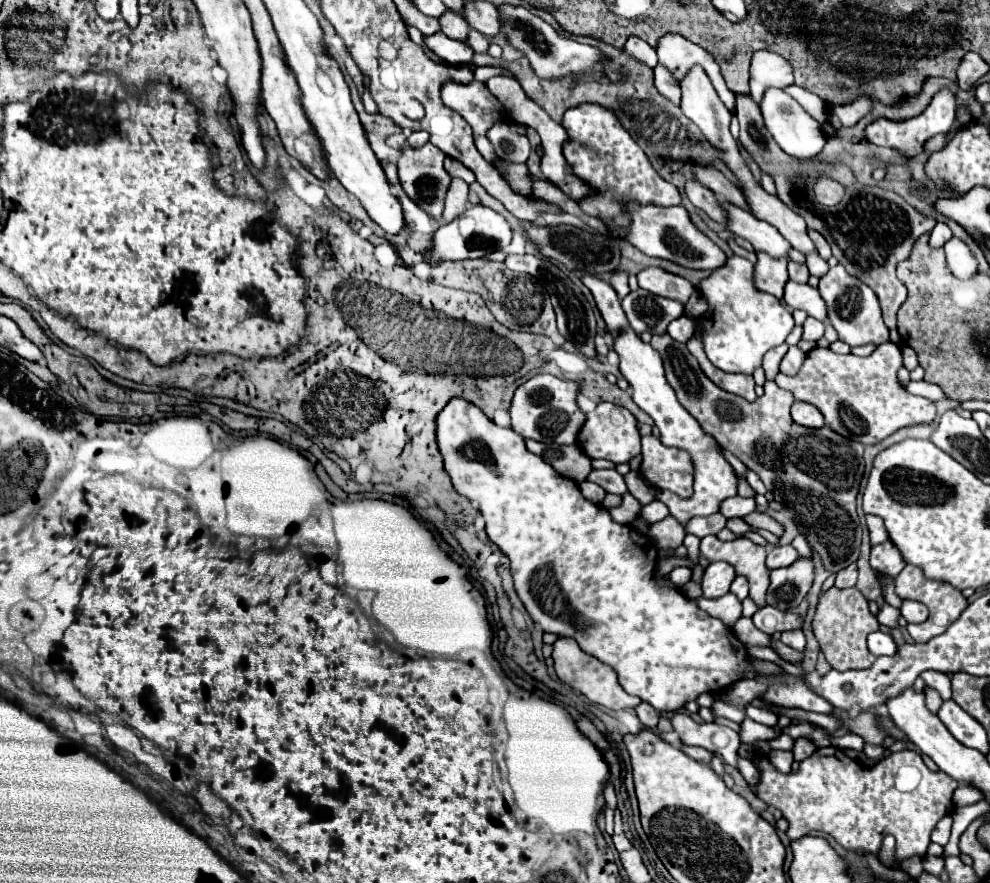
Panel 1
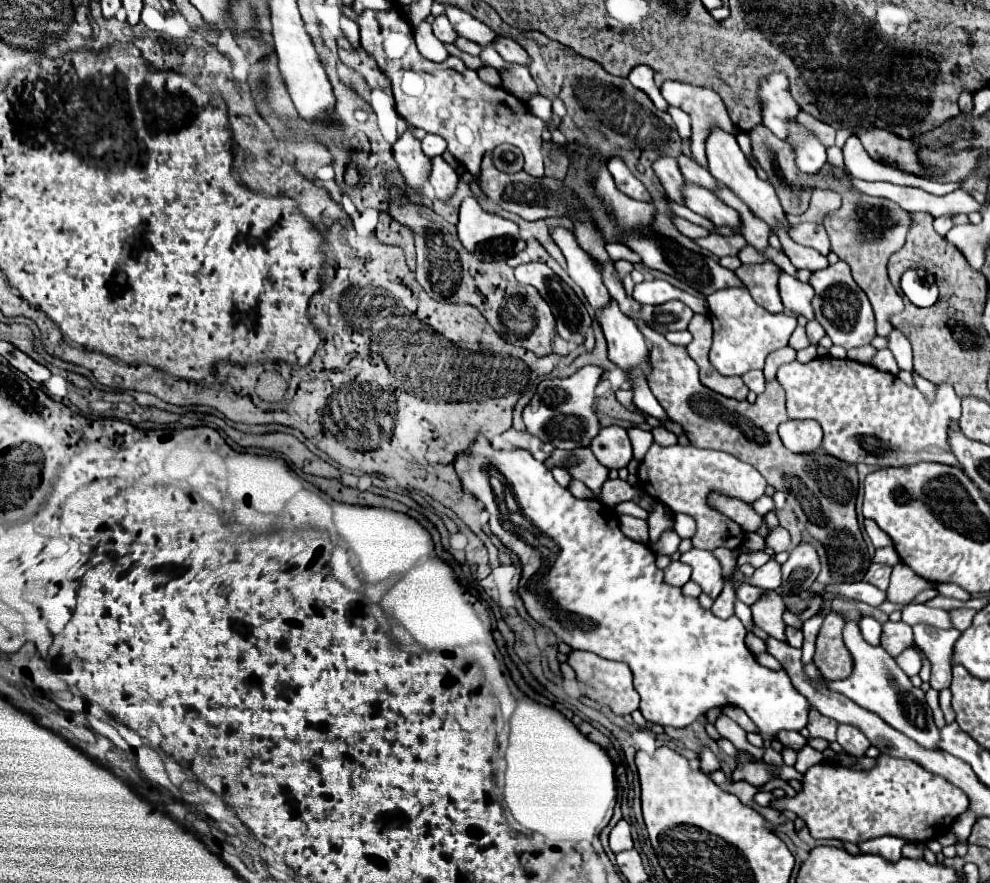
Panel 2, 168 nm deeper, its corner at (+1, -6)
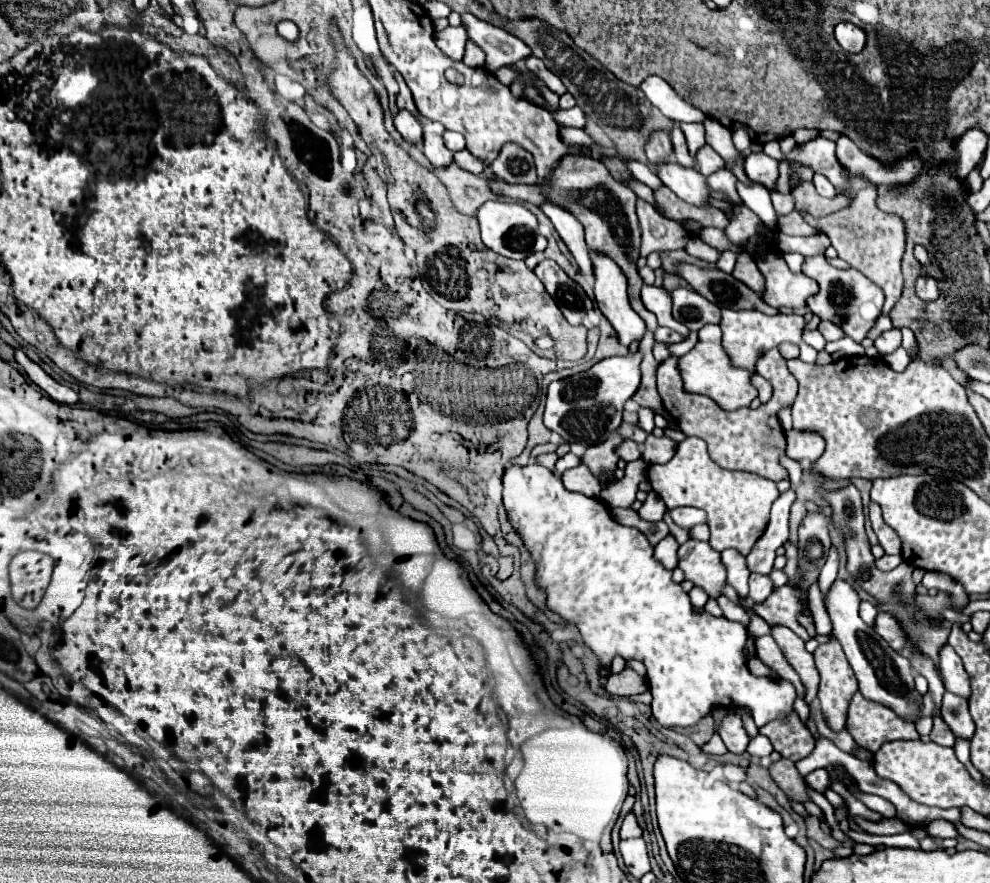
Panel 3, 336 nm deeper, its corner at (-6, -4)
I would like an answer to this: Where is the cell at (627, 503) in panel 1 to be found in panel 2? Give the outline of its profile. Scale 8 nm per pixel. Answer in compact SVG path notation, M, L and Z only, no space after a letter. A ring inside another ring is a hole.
M629 500L629 502L621 502L615 506L615 512L621 516L621 514L629 514L633 518L647 518L647 510L643 510L635 500Z

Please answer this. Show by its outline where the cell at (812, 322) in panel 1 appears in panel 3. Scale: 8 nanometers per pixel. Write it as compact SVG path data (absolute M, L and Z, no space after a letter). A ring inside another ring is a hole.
M820 322L818 332L820 332L826 340L840 340L840 338L844 338L844 336L846 336L846 334L844 334L844 330L842 330L840 326L834 326L832 322Z

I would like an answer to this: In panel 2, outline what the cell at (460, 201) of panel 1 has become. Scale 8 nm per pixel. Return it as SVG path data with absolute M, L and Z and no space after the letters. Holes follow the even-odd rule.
M435 156L429 182L431 182L433 190L435 190L435 196L445 202L445 200L449 200L449 198L453 196L453 192L457 190L459 176L457 176L457 172L455 172L441 156Z

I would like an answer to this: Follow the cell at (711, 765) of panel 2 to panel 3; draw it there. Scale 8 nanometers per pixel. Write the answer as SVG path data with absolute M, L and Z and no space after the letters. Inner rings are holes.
M726 764L724 766L724 778L730 784L740 784L746 780L746 774L744 774L744 768L740 768L736 764Z

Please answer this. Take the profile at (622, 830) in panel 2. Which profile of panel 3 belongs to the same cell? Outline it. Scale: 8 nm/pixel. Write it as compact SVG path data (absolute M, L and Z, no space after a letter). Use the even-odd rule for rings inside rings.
M628 812L622 822L622 828L620 828L620 838L626 840L626 838L638 838L638 836L642 836L642 828L638 826L634 812Z

